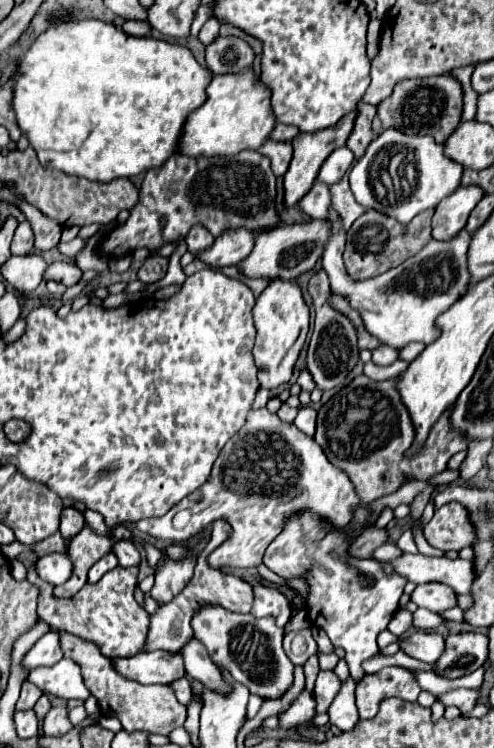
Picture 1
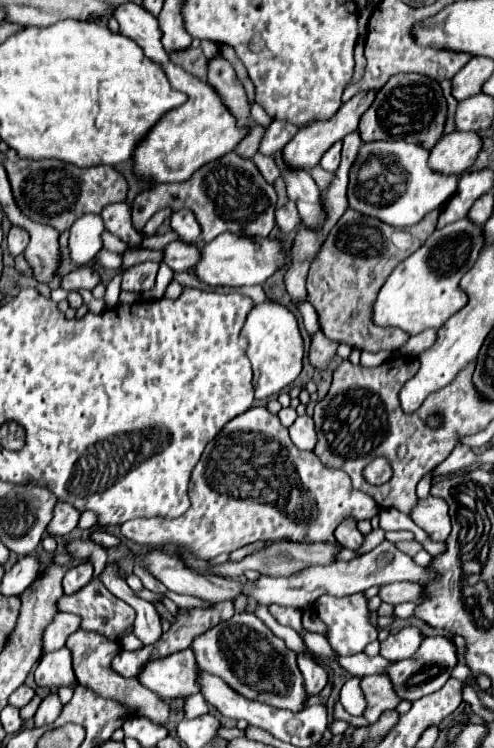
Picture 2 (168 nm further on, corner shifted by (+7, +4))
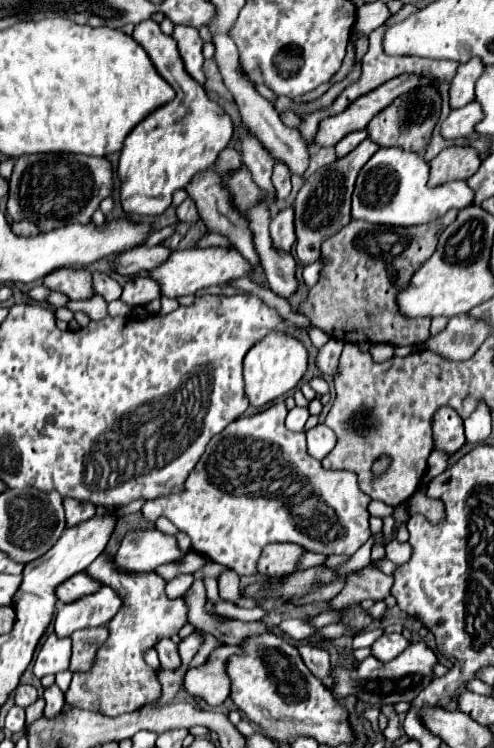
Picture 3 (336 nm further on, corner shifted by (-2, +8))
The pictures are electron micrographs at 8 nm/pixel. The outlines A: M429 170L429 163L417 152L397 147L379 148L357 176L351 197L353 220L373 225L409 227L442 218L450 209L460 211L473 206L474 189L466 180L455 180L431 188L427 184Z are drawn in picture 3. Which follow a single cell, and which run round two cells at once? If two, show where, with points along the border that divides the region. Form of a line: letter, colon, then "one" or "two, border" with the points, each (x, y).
A: one

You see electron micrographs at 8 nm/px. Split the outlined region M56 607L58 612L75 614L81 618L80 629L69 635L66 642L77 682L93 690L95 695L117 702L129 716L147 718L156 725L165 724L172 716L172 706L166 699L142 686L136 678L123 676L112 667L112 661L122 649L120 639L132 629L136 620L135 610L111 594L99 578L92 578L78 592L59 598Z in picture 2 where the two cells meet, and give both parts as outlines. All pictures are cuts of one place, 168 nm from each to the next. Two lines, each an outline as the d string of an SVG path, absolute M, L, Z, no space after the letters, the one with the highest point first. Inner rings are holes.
M92 578L81 590L71 595L64 595L56 603L58 612L75 614L81 618L80 629L93 631L107 637L111 642L120 641L128 633L136 620L135 610L131 606L111 594L99 578Z
M78 629L69 635L66 642L67 649L72 655L72 666L74 666L75 677L81 686L93 690L95 695L102 698L110 698L117 702L129 716L147 718L153 724L165 724L172 716L172 706L161 698L155 691L148 690L142 686L136 678L126 677L118 673L112 667L115 656L121 652L120 641L111 642L107 637L93 631Z

